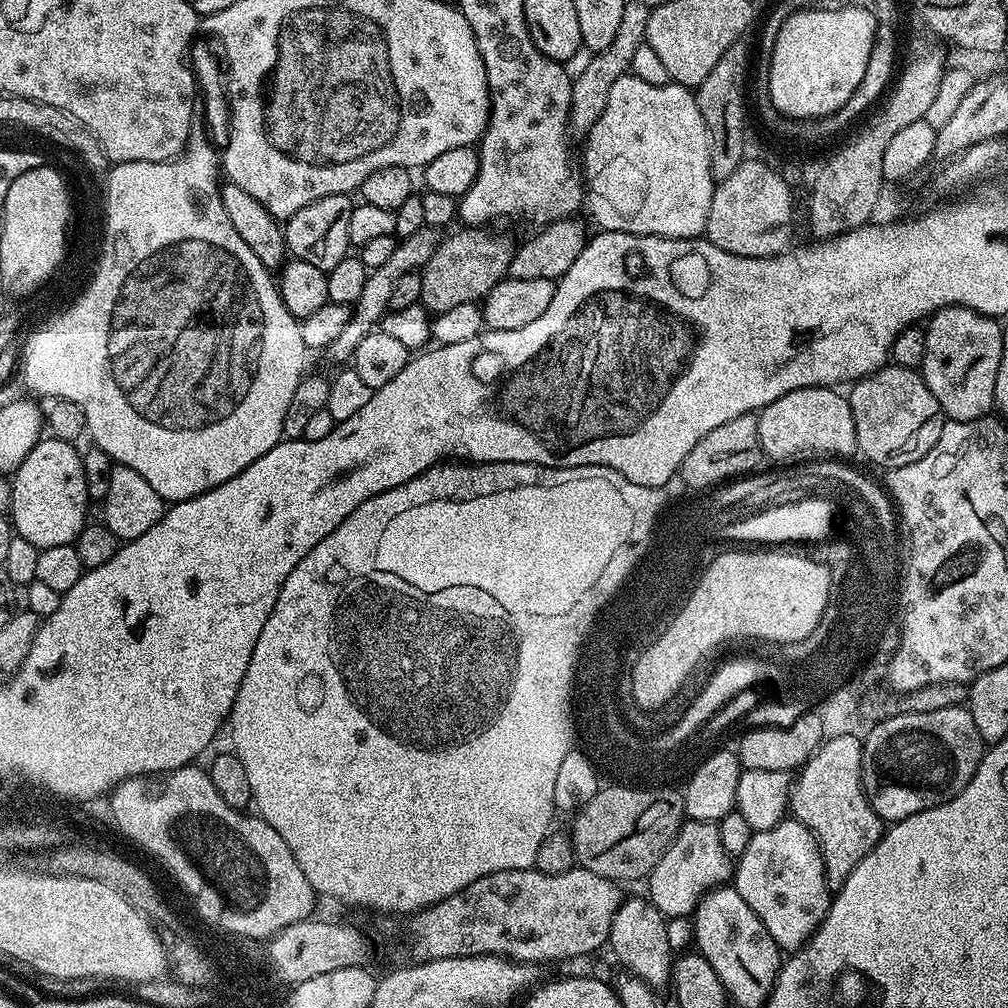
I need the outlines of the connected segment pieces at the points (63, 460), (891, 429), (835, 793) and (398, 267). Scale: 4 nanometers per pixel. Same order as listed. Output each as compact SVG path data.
M41 438L32 447L30 454L26 454L26 458L18 465L11 477L14 502L10 519L15 535L32 542L39 549L73 543L76 535L84 529L86 523L84 515L88 512L90 501L84 477L84 461L81 453L79 451L76 453L72 448L75 447L67 440Z
M889 363L876 372L864 376L851 385L852 393L846 399L852 411L852 425L856 431L855 447L868 460L888 462L923 426L940 403L934 398L923 375L914 368L902 368Z
M850 734L827 737L820 748L795 773L796 781L790 784L790 812L799 824L804 824L820 845L820 857L824 863L824 876L828 880L829 893L842 890L844 880L874 850L874 846L886 831L886 824L868 805L864 797L864 784L860 763L864 757L862 740Z
M426 226L422 230L418 230L418 234L410 234L410 238L400 240L394 254L390 254L390 262L385 262L383 266L369 271L366 286L362 289L362 298L358 298L358 302L354 305L350 322L346 324L342 334L338 334L338 338L334 338L334 342L330 342L330 346L326 350L326 356L329 356L334 363L340 364L336 366L344 366L351 361L352 355L358 350L358 342L362 342L362 338L369 336L389 311L388 303L394 286L405 274L423 269L424 265L428 264L430 258L435 254L437 243L437 229Z

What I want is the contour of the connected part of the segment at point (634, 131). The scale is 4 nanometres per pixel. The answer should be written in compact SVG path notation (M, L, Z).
M631 74L620 76L614 86L610 86L610 96L606 98L606 108L594 122L594 126L586 134L588 145L584 148L584 173L582 179L586 185L586 212L596 219L596 228L605 232L625 232L635 236L665 236L667 240L694 240L705 235L710 214L710 202L716 192L717 181L712 174L710 162L710 134L706 122L702 118L702 110L698 110L693 89L683 84L669 82L651 84L642 82L642 78Z

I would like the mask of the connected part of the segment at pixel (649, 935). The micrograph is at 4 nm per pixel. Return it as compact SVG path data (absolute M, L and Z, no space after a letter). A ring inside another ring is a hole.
M645 897L623 899L619 909L611 920L611 934L609 936L609 949L612 948L617 958L625 965L624 968L632 975L638 977L650 987L658 990L660 986L667 987L671 981L672 961L674 954L672 947L667 941L667 919Z

